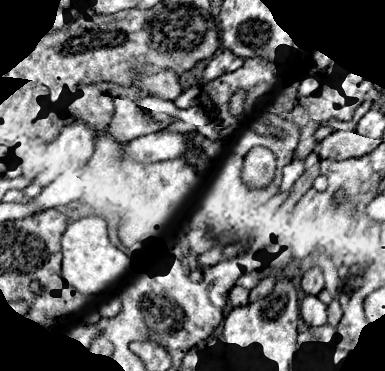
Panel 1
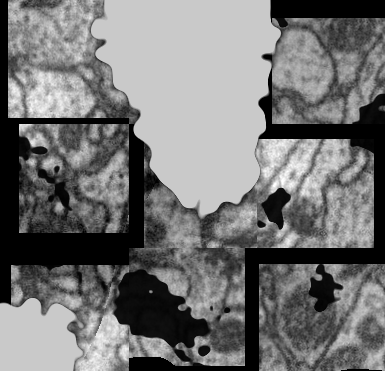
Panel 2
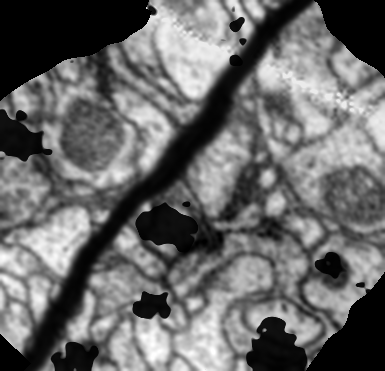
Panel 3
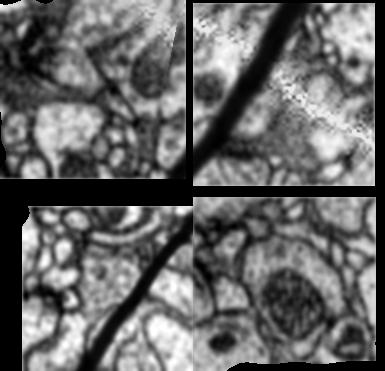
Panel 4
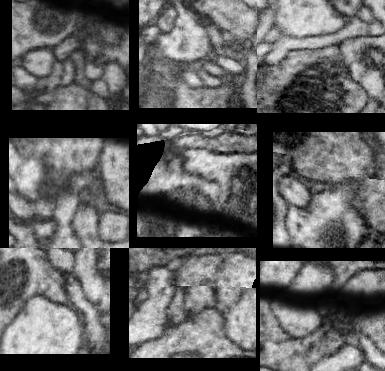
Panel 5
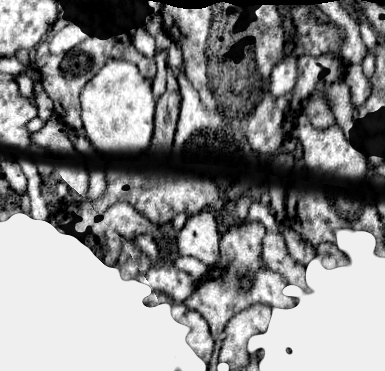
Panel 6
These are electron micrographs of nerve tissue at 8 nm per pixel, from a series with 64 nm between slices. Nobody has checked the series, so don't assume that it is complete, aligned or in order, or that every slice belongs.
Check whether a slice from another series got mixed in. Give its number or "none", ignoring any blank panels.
none

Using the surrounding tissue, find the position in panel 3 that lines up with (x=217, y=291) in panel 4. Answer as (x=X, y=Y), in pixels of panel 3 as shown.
(x=291, y=235)

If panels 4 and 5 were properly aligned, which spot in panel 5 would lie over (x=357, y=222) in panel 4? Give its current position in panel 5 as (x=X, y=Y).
(x=254, y=15)

